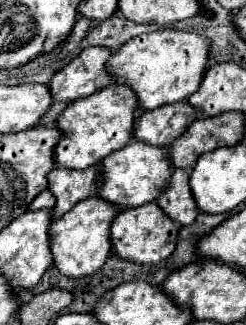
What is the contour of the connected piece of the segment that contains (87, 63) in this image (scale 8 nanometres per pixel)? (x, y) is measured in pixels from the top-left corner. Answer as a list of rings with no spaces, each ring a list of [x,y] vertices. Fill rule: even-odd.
[[[86,47],[72,63],[52,77],[50,91],[54,101],[74,101],[108,87],[114,81],[106,69],[108,57],[110,49]]]

